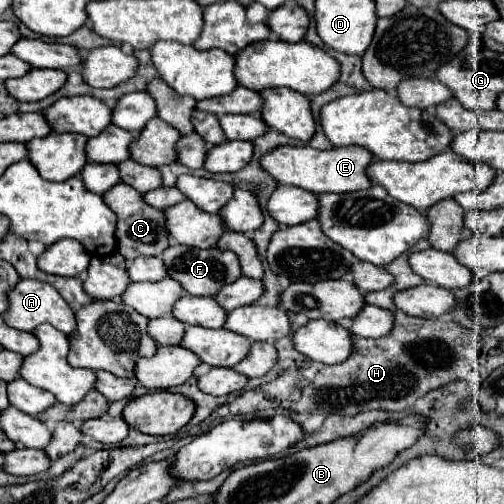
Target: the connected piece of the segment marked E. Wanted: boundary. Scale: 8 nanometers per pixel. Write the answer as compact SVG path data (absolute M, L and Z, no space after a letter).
M276 147L262 157L262 167L280 183L300 189L340 189L338 193L350 193L368 189L372 183L366 175L366 167L374 161L374 155L362 147L334 147L318 151L312 147Z

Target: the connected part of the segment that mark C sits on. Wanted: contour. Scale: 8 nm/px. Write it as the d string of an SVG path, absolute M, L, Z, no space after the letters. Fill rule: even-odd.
M118 183L110 191L104 193L104 201L118 217L116 237L118 237L118 253L122 257L126 257L128 261L132 261L136 257L144 257L144 255L146 257L160 257L162 251L170 245L170 241L168 241L170 233L166 231L164 211L160 211L156 207L150 207L144 201L142 193L134 191L134 187L130 187L126 183Z

